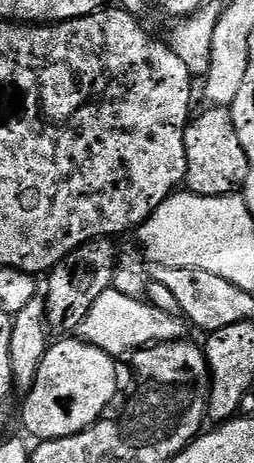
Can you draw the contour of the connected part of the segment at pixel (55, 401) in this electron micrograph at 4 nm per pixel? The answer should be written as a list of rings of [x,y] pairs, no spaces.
[[[78,336],[54,343],[47,349],[36,384],[25,395],[22,406],[22,422],[38,440],[67,438],[87,430],[107,413],[106,405],[118,394],[119,363],[113,355]]]

